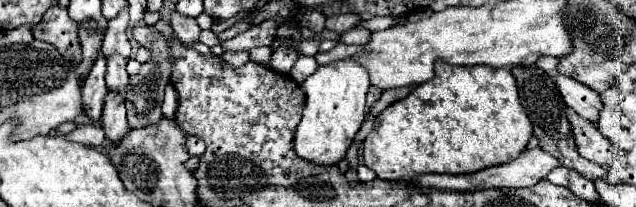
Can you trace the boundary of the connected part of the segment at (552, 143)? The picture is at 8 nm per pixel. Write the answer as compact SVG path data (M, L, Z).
M513 67L511 73L513 73L515 79L517 79L519 97L521 97L523 109L527 111L527 115L529 115L533 127L535 127L535 137L539 139L539 147L541 147L543 151L549 151L549 153L559 161L559 165L577 171L577 173L583 175L585 179L605 177L605 167L601 167L601 165L597 165L597 163L591 163L591 161L583 159L583 157L577 153L575 139L573 139L573 133L571 133L571 125L569 125L567 115L565 115L567 105L563 103L557 87L555 87L555 83L549 79L549 75L547 75L545 71L541 71L539 67Z

